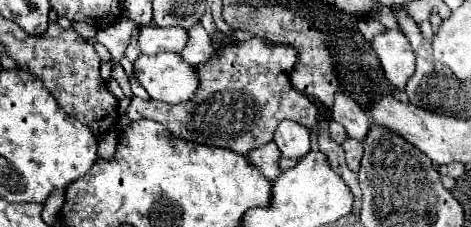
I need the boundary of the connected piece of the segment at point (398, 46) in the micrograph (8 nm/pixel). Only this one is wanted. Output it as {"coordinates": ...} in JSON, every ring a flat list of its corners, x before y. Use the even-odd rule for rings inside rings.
{"coordinates":[[388,29,384,35,374,37,372,47,378,53,378,59,382,63,382,69,384,69,386,79,396,89,402,91,406,87,408,79,416,71,414,51,412,51,408,39,400,31]]}

